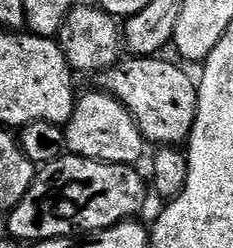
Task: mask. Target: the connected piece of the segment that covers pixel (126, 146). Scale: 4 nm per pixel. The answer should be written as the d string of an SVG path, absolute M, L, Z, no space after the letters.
M105 91L86 93L77 98L74 110L64 126L64 145L75 157L114 162L117 165L139 164L144 138L130 112Z

